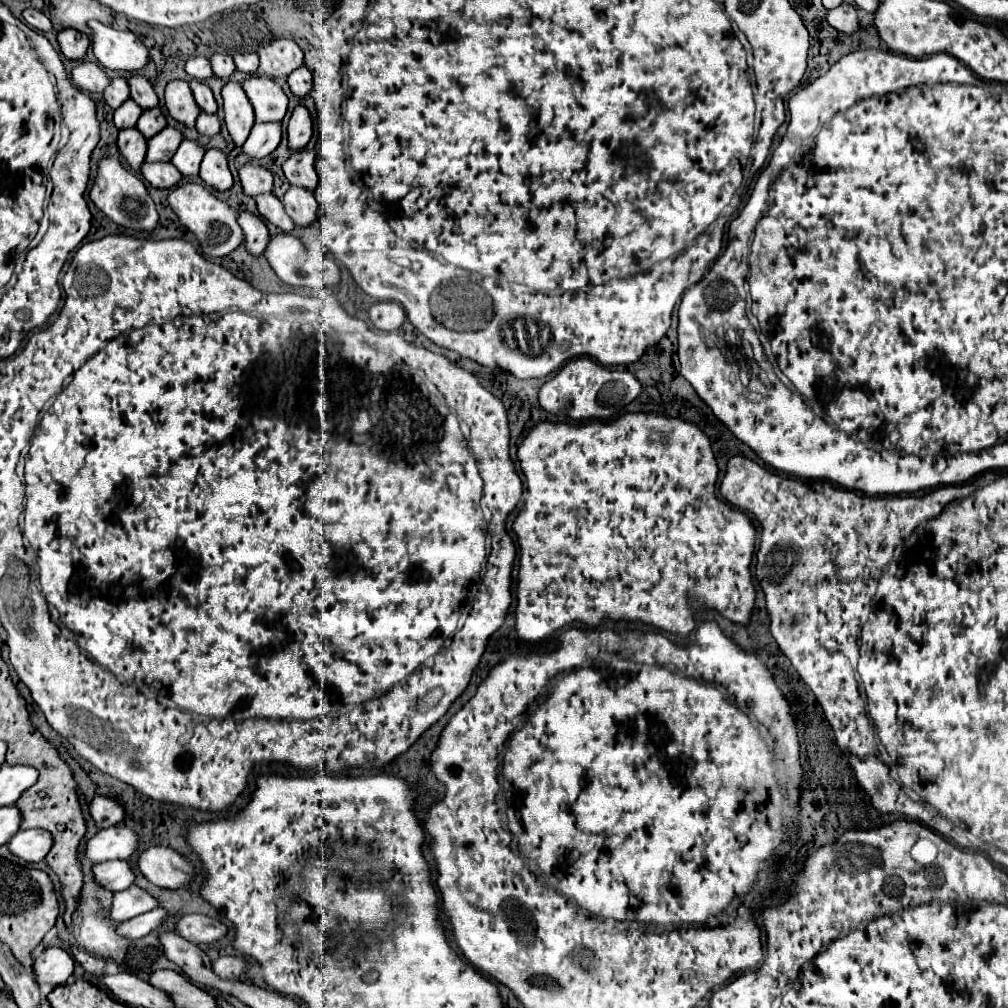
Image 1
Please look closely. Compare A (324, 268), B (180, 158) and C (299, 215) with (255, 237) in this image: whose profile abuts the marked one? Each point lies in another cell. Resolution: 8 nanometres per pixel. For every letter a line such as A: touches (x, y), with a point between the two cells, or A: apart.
A: touches (266, 245)
B: apart
C: apart

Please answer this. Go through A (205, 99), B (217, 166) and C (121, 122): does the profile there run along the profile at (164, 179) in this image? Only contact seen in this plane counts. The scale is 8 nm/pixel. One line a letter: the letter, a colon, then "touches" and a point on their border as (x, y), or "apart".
A: apart
B: apart
C: apart

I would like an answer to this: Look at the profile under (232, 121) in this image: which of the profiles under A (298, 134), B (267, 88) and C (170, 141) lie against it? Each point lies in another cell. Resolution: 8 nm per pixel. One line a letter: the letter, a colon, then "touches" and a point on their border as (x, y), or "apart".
A: apart
B: touches (249, 101)
C: apart

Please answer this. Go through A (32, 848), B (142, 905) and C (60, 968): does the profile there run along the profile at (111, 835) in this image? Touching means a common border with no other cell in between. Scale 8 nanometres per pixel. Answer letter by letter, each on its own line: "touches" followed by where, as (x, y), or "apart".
A: apart
B: apart
C: apart

